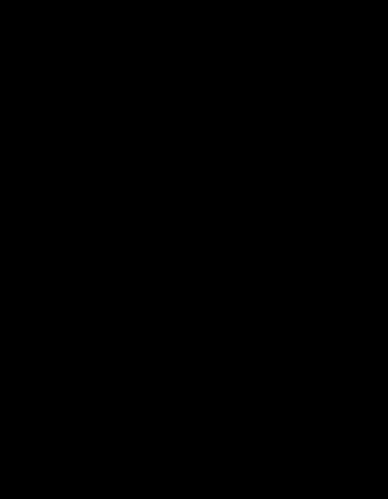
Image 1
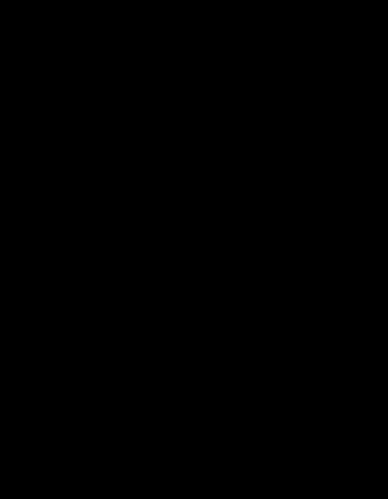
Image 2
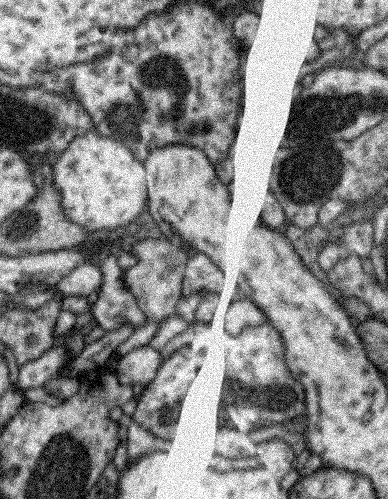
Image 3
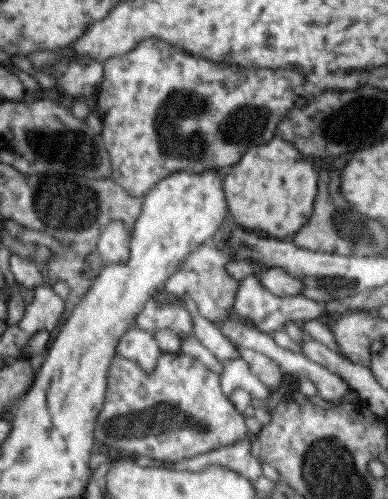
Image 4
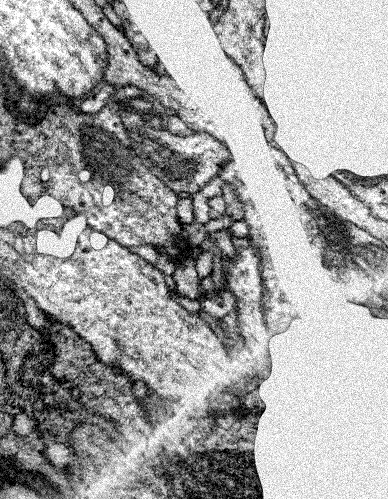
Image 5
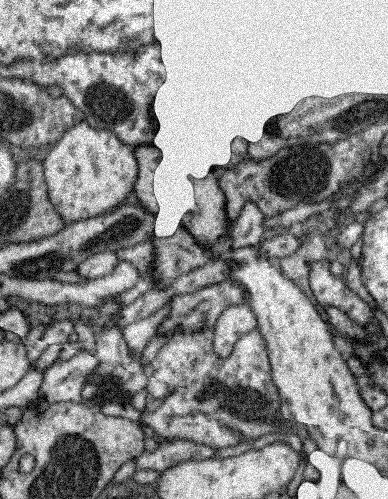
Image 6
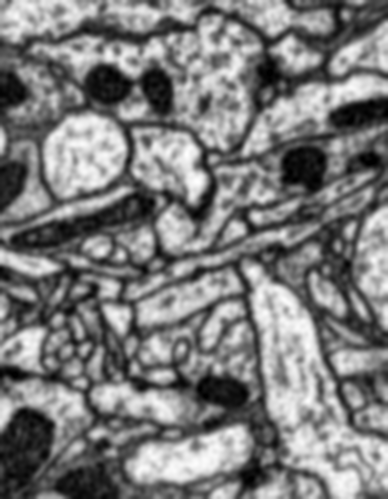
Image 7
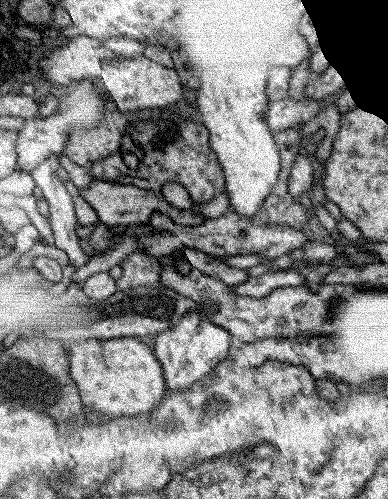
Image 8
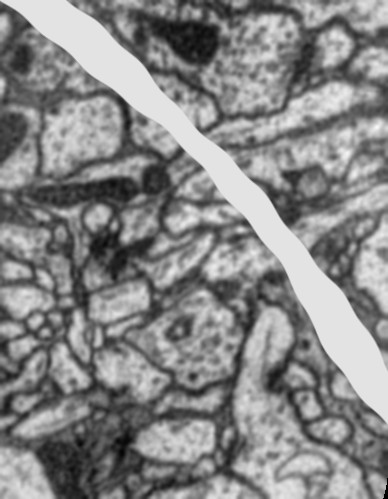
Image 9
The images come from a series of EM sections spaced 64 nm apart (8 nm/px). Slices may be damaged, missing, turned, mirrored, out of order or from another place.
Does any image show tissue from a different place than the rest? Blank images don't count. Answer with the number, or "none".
5

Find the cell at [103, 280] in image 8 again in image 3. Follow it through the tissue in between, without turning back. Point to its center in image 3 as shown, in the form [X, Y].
[88, 278]

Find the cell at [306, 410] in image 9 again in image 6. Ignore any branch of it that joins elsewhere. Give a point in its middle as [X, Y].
[376, 399]

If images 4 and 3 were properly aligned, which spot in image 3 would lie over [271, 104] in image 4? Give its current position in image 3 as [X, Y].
[93, 99]

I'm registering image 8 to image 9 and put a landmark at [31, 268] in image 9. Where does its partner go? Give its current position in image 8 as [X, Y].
[17, 250]

